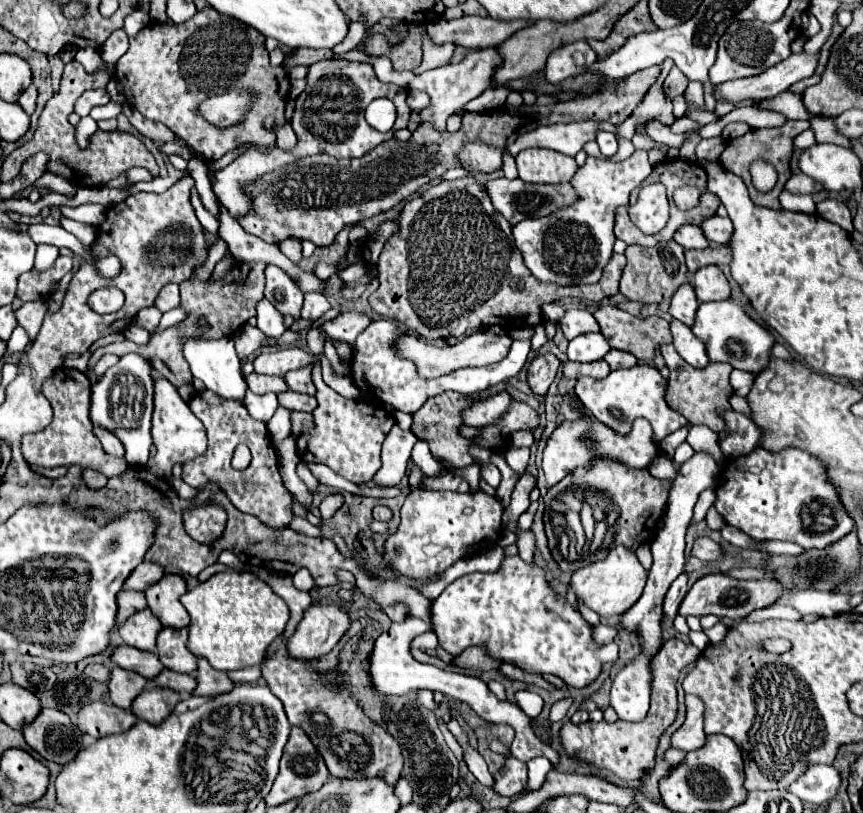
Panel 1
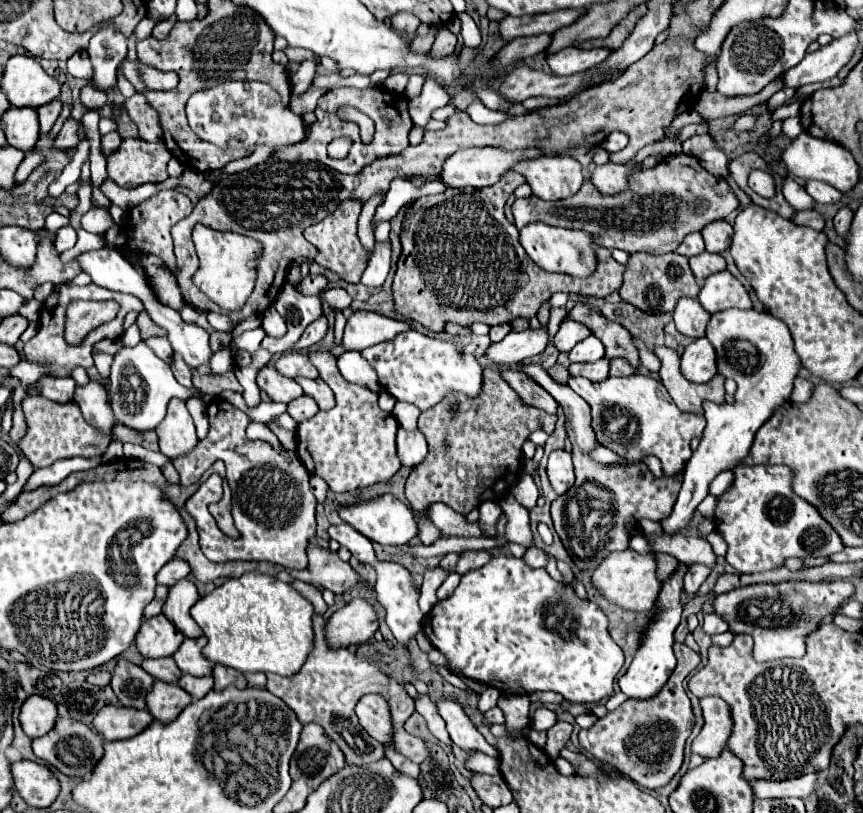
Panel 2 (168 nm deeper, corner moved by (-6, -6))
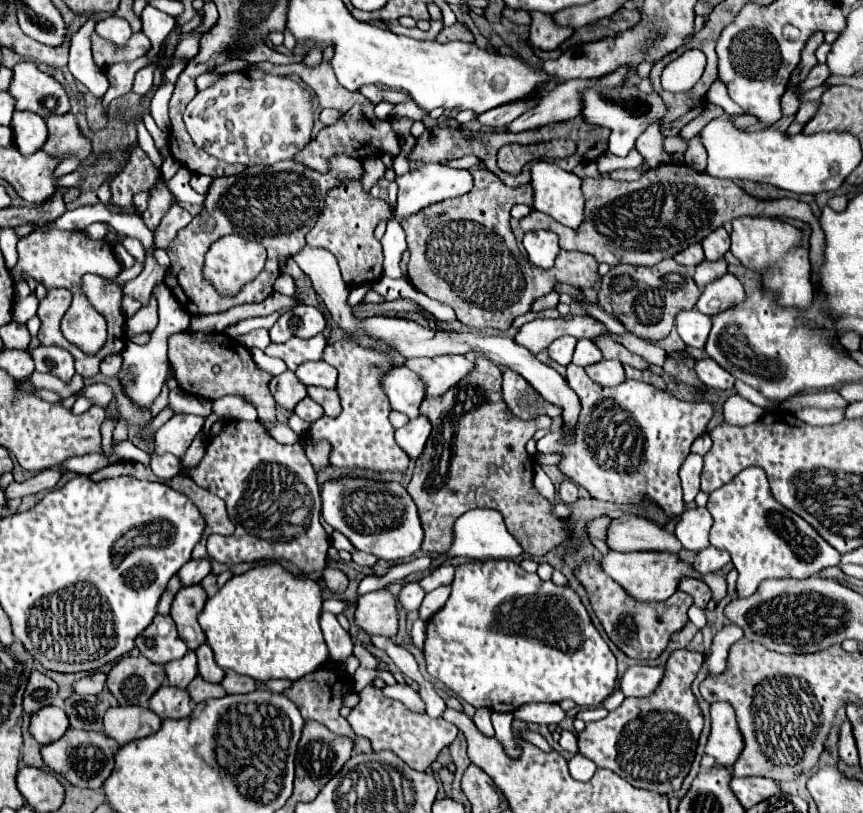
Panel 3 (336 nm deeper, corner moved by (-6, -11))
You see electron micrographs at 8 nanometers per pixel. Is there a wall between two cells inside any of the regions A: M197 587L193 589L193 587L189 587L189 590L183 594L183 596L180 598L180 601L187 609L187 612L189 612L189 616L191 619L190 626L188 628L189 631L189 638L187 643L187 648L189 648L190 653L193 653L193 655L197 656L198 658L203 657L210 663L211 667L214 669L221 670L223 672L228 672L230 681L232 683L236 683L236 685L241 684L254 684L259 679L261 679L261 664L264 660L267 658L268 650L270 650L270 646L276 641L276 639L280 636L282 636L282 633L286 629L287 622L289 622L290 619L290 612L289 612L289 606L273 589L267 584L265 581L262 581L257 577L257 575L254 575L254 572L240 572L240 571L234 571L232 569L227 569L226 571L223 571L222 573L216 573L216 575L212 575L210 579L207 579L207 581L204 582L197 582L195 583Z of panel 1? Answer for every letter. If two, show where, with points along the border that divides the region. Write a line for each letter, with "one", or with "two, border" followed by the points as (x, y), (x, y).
A: two, border (260, 664), (236, 668), (228, 672)

